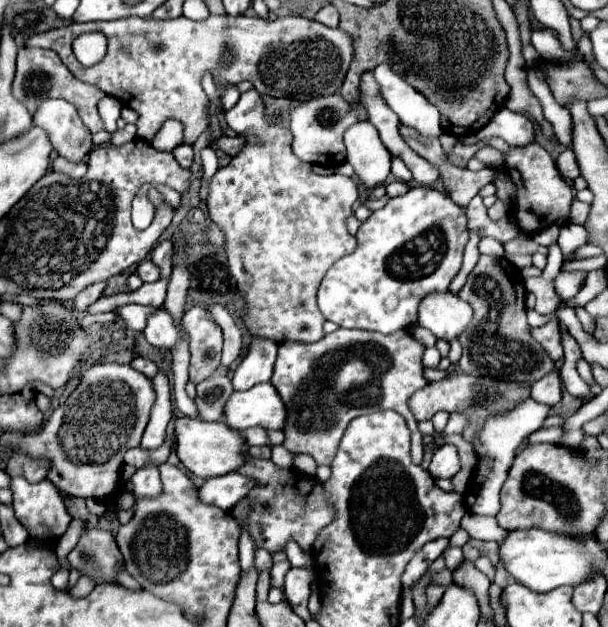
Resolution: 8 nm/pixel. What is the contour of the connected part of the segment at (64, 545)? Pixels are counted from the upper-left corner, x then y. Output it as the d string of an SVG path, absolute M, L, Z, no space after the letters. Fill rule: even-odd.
M73 520L73 522L69 524L67 532L65 532L65 534L59 538L59 542L57 542L57 558L59 558L59 562L61 562L61 566L63 566L65 570L69 570L67 554L75 548L75 544L77 544L77 540L79 540L79 536L81 536L83 530L85 530L85 522L83 522L83 520Z

